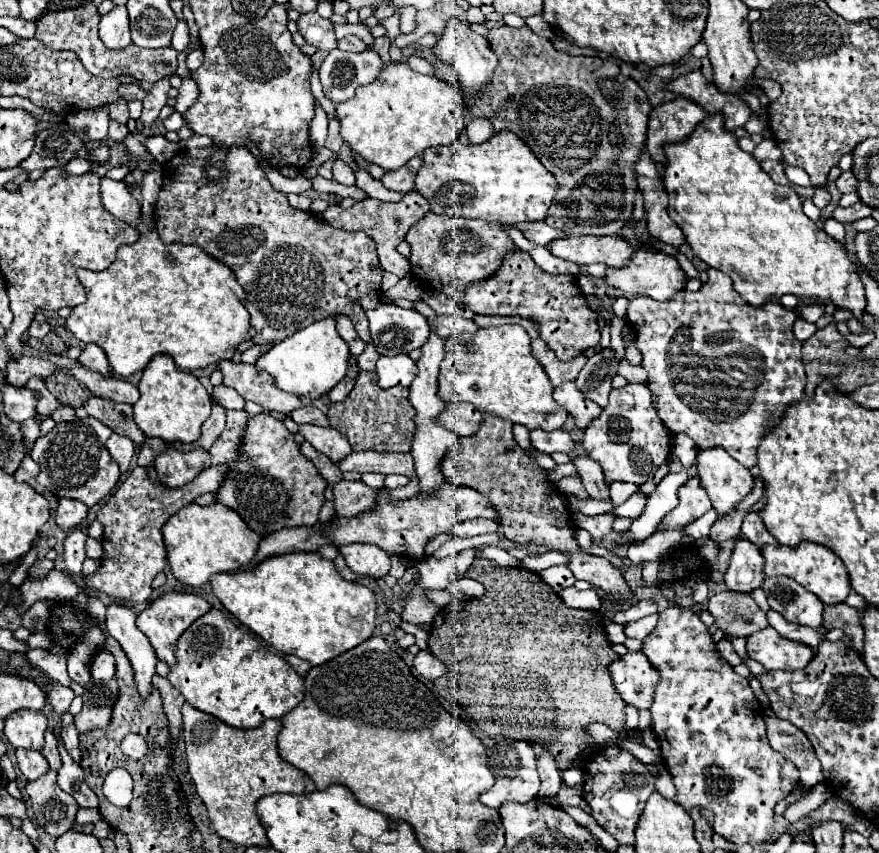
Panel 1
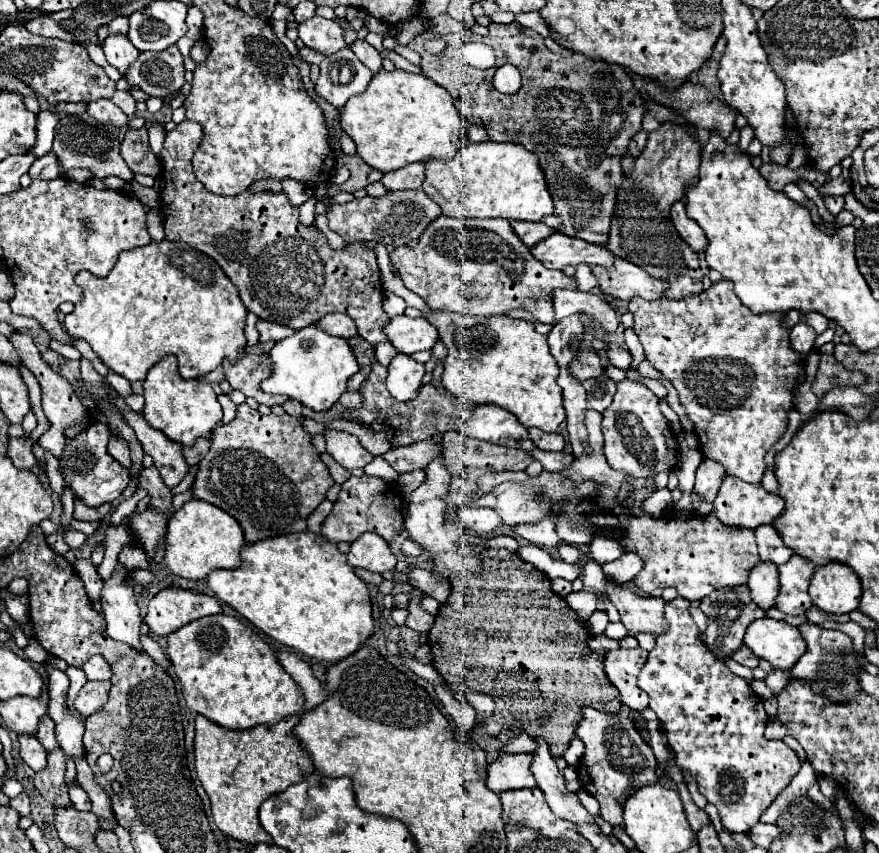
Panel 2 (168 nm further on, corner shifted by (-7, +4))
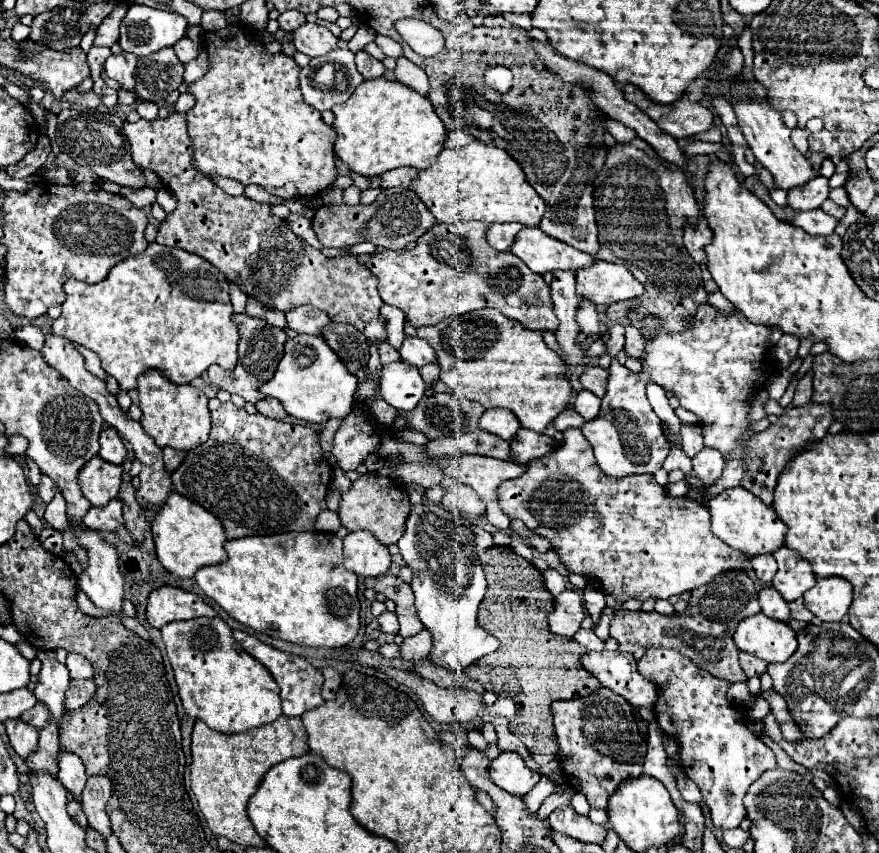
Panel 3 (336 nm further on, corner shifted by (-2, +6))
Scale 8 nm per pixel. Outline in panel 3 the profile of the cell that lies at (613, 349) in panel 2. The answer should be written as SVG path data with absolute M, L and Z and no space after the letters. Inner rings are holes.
M590 300L578 304L578 326L589 337L595 330L599 330L598 312Z

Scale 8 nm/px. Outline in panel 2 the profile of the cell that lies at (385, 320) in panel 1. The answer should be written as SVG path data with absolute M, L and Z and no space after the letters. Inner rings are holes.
M405 314L389 318L385 334L389 342L395 346L395 350L401 354L415 354L421 350L431 350L439 338L435 326L431 326L427 318L423 316L409 318Z

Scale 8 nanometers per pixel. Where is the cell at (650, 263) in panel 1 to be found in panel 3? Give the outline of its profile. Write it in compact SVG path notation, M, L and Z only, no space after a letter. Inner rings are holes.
M596 260L590 268L580 268L576 272L576 292L594 304L608 306L642 296L644 286L626 266Z

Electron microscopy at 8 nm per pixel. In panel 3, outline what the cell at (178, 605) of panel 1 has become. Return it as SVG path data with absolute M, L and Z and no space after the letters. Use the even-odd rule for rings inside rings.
M160 586L152 590L146 600L146 620L152 628L162 628L174 620L190 620L200 616L214 618L216 612L200 596L174 586Z

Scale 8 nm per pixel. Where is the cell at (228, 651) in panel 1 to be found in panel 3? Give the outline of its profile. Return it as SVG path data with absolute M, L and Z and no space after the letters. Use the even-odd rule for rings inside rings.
M222 618L170 622L162 628L162 640L188 716L206 722L216 732L238 734L272 722L282 714L274 678L256 658L238 646L230 626Z

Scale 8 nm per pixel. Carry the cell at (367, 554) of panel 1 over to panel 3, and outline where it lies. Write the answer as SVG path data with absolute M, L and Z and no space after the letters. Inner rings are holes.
M350 532L344 538L344 566L358 576L384 576L390 562L388 548L370 532Z

